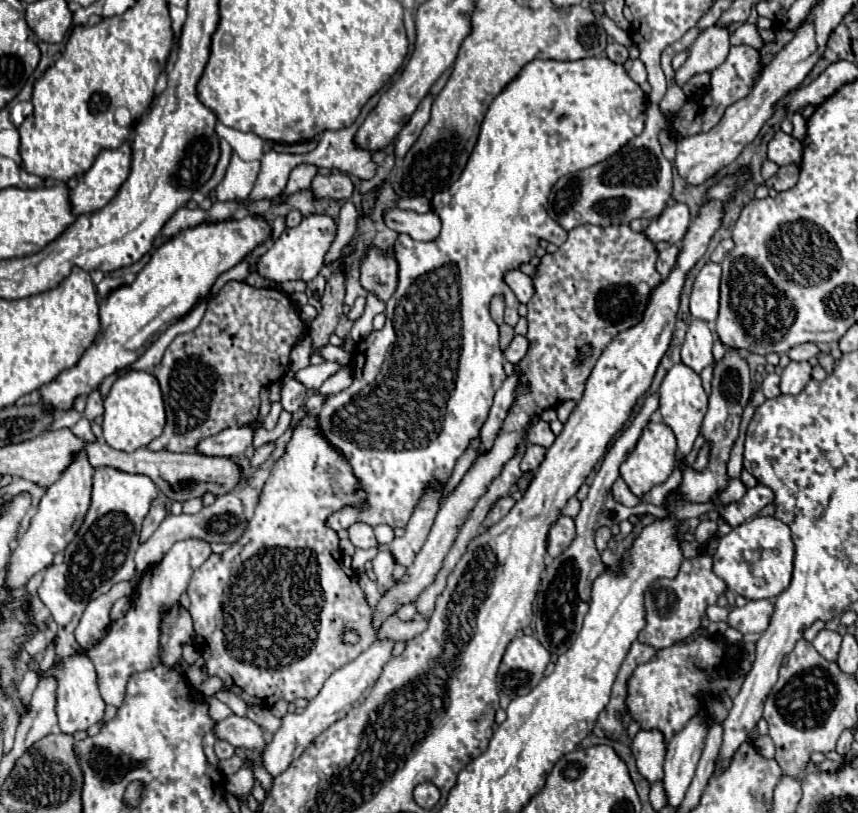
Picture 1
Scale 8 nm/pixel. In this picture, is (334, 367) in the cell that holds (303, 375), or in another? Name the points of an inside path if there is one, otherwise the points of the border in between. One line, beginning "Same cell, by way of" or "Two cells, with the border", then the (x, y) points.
Same cell, by way of (319, 375)

